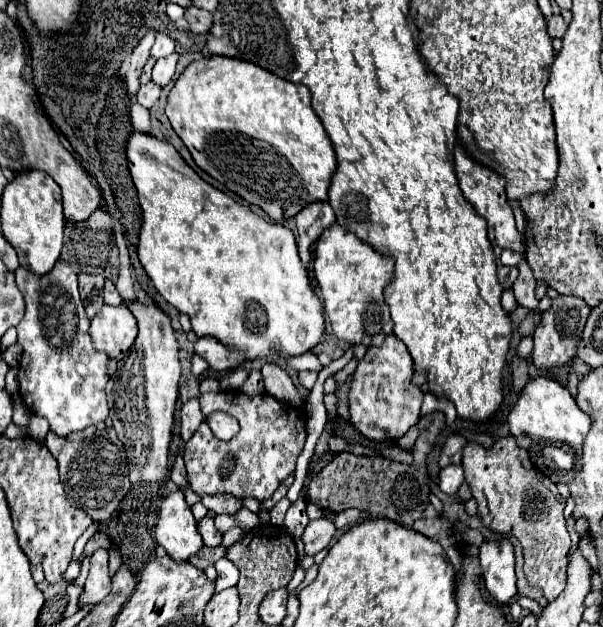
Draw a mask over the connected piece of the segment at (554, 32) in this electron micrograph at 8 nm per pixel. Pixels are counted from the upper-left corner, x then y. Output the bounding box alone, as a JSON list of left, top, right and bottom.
[547,16,567,38]

